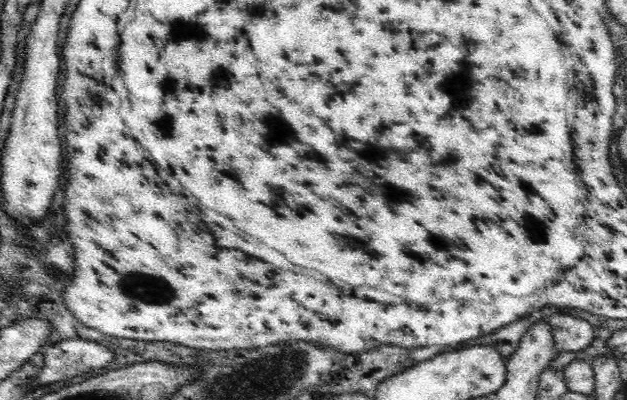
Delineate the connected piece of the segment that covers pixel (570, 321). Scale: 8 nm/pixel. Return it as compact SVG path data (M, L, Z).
M555 314L547 319L552 330L556 351L582 351L596 334L593 325L569 314Z

